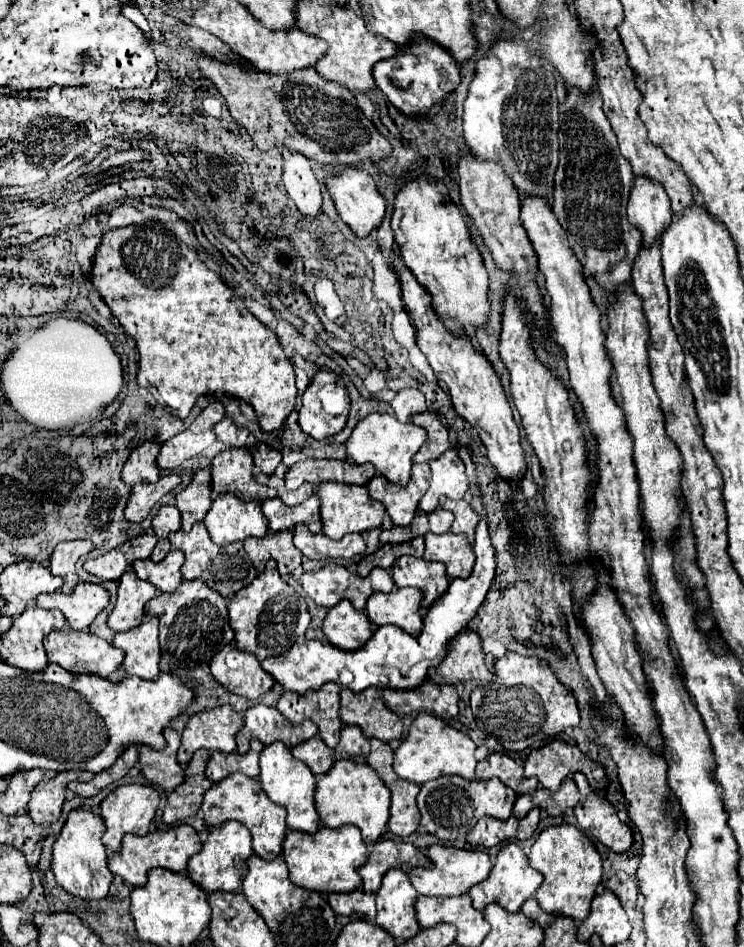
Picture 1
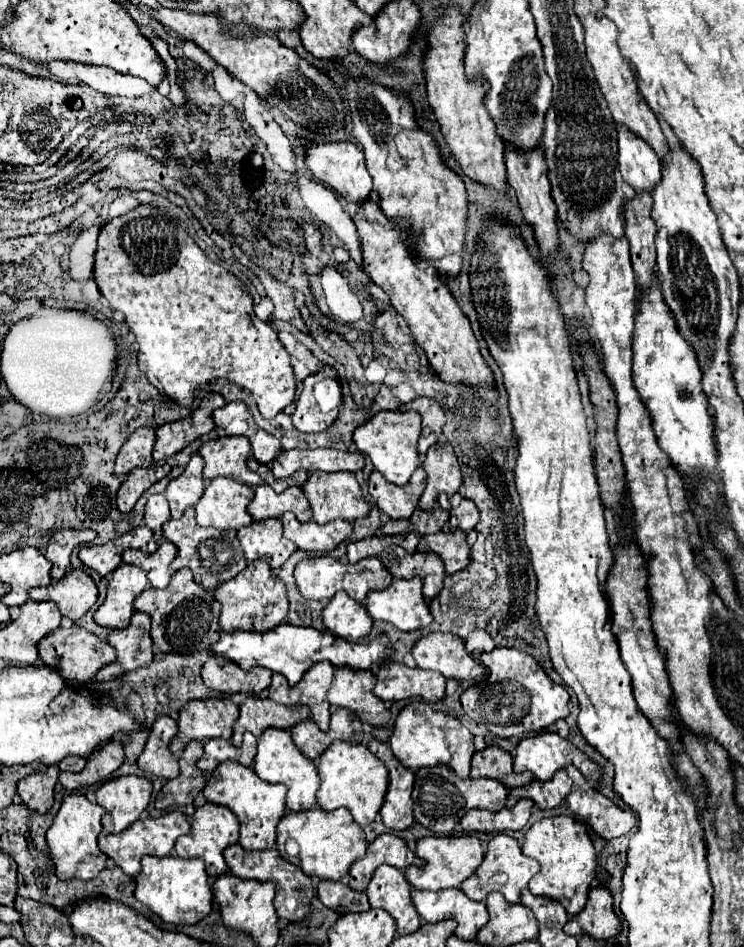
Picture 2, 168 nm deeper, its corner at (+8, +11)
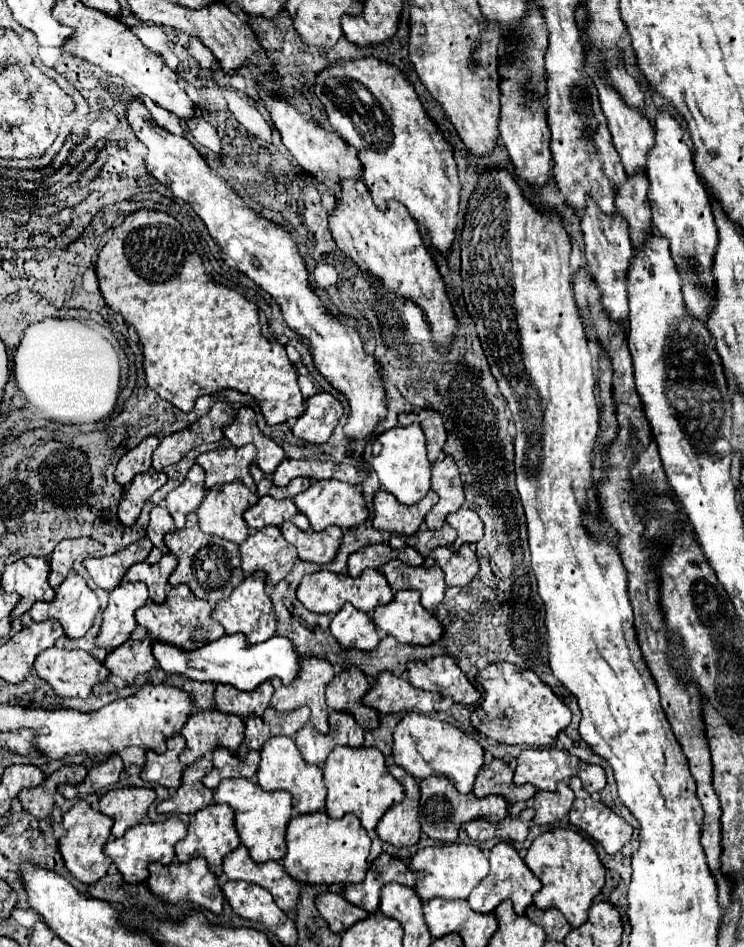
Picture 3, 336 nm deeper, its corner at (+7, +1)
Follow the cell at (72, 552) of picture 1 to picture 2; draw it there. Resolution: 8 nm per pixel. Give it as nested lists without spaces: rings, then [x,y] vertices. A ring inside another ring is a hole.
[[[61,529],[61,531],[55,531],[49,539],[49,545],[47,545],[47,551],[45,551],[45,557],[53,563],[53,571],[51,571],[51,577],[55,581],[59,581],[67,571],[69,571],[69,557],[73,553],[73,549],[79,545],[79,543],[89,543],[95,539],[95,531],[91,529],[83,529],[83,531],[75,531],[75,529]]]

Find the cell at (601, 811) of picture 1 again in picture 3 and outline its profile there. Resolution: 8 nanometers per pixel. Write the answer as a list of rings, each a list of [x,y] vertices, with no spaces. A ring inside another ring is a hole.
[[[578,777],[570,779],[570,787],[576,793],[570,823],[576,825],[580,831],[588,833],[594,841],[598,841],[606,853],[618,853],[632,837],[632,827],[610,811],[604,803],[594,801],[584,789]]]

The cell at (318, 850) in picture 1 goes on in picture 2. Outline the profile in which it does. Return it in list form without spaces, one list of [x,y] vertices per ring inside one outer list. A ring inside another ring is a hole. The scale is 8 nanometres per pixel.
[[[307,809],[299,813],[285,813],[277,825],[277,849],[279,853],[295,863],[305,875],[319,877],[319,879],[343,879],[349,873],[349,867],[355,859],[365,855],[367,839],[363,829],[351,819],[347,809],[323,811],[323,809]],[[295,839],[299,845],[299,855],[289,857],[285,853],[285,841]]]

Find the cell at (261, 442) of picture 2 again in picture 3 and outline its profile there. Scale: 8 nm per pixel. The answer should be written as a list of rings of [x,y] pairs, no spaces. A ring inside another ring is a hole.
[[[256,427],[252,429],[254,439],[252,443],[258,447],[258,457],[256,463],[264,473],[274,473],[274,469],[280,465],[280,461],[284,459],[284,451],[280,445],[276,445],[274,441],[270,441],[266,435],[262,435],[260,431],[256,431]]]

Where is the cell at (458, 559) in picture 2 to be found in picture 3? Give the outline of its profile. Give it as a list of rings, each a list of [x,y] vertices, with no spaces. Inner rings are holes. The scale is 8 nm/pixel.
[[[462,545],[460,551],[452,551],[448,547],[434,549],[426,561],[426,567],[438,565],[444,575],[446,575],[446,585],[448,587],[464,587],[468,585],[476,573],[478,573],[478,559],[476,553],[470,549],[470,545]]]

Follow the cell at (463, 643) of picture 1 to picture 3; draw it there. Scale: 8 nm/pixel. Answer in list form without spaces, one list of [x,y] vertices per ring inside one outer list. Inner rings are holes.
[[[448,655],[430,657],[426,661],[410,661],[408,681],[418,689],[434,691],[442,697],[452,697],[454,703],[472,705],[480,699],[478,689],[460,671],[456,659]]]

